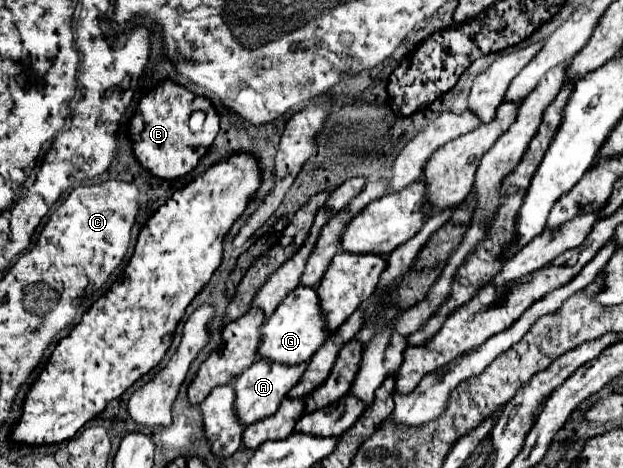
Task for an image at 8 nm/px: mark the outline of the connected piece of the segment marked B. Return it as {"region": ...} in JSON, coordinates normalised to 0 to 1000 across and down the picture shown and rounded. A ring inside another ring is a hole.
{"region":[[[265,171],[255,184],[249,184],[226,218],[220,239],[210,252],[207,286],[213,295],[213,325],[220,342],[230,350],[236,368],[246,376],[274,385],[291,380],[303,372],[319,338],[332,325],[332,316],[342,308],[348,282],[352,282],[352,239],[348,231],[326,205],[313,205],[300,188]],[[313,235],[329,239],[329,274],[319,286],[310,286],[303,278],[303,252]]]}

